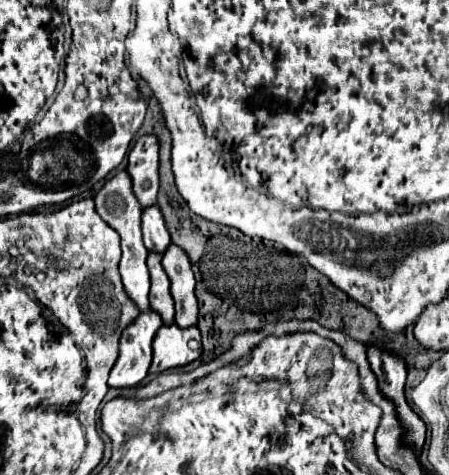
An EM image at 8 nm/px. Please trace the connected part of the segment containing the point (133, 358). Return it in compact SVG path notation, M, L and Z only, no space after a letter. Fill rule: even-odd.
M147 309L147 313L137 315L133 325L125 327L119 339L119 357L109 375L109 387L135 387L149 375L151 341L161 323L161 317Z

